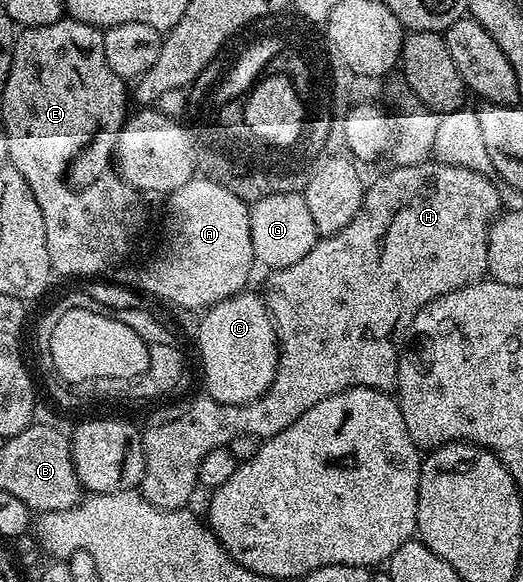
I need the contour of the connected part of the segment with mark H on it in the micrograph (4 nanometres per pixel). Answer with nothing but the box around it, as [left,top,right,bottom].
[139,159,502,512]

